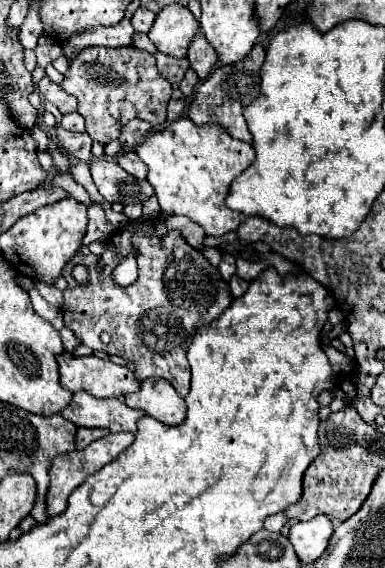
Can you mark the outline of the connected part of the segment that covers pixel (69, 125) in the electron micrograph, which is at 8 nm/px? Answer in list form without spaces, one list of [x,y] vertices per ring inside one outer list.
[[[70,112],[62,118],[62,128],[70,130],[70,132],[86,132],[84,130],[84,118],[80,118],[80,114]]]

